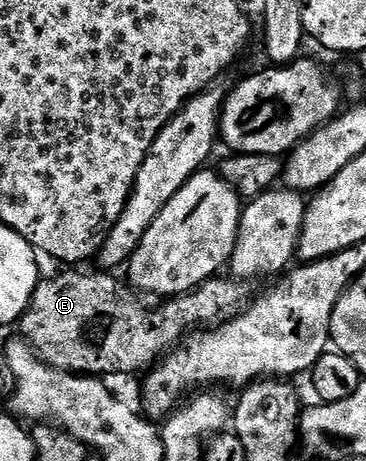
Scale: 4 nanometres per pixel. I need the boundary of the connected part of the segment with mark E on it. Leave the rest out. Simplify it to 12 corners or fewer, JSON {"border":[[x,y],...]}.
{"border":[[111,273],[41,281],[18,331],[47,366],[147,372],[239,316],[217,276],[151,310]]}

